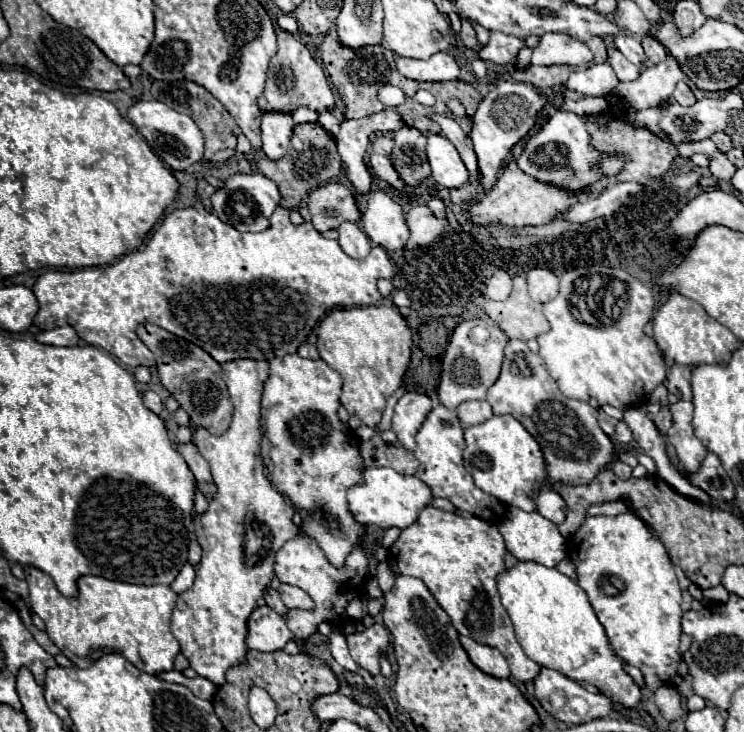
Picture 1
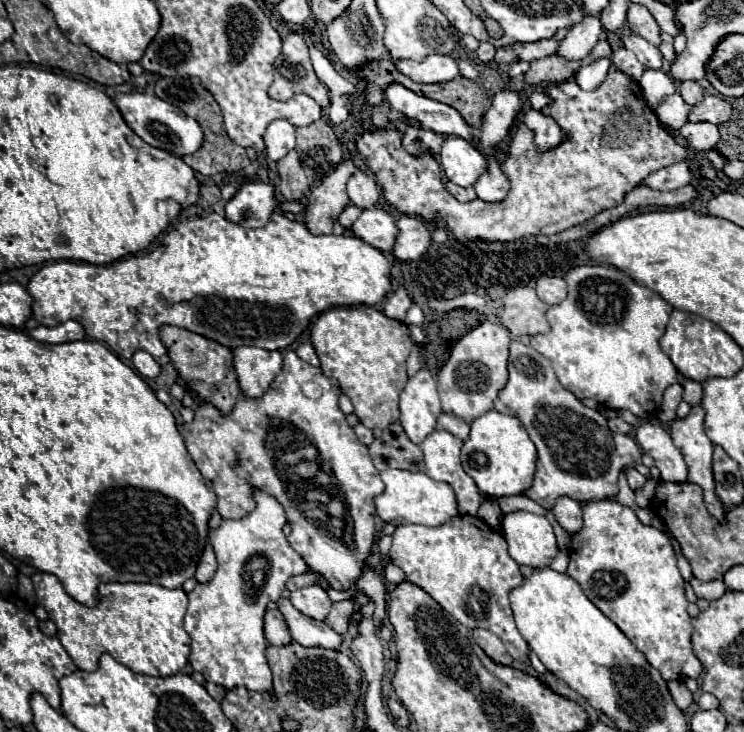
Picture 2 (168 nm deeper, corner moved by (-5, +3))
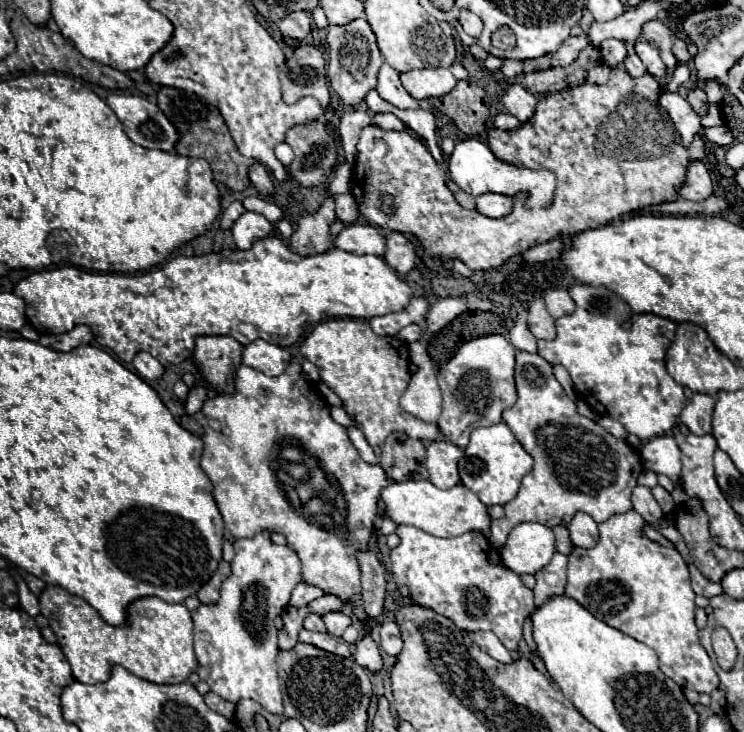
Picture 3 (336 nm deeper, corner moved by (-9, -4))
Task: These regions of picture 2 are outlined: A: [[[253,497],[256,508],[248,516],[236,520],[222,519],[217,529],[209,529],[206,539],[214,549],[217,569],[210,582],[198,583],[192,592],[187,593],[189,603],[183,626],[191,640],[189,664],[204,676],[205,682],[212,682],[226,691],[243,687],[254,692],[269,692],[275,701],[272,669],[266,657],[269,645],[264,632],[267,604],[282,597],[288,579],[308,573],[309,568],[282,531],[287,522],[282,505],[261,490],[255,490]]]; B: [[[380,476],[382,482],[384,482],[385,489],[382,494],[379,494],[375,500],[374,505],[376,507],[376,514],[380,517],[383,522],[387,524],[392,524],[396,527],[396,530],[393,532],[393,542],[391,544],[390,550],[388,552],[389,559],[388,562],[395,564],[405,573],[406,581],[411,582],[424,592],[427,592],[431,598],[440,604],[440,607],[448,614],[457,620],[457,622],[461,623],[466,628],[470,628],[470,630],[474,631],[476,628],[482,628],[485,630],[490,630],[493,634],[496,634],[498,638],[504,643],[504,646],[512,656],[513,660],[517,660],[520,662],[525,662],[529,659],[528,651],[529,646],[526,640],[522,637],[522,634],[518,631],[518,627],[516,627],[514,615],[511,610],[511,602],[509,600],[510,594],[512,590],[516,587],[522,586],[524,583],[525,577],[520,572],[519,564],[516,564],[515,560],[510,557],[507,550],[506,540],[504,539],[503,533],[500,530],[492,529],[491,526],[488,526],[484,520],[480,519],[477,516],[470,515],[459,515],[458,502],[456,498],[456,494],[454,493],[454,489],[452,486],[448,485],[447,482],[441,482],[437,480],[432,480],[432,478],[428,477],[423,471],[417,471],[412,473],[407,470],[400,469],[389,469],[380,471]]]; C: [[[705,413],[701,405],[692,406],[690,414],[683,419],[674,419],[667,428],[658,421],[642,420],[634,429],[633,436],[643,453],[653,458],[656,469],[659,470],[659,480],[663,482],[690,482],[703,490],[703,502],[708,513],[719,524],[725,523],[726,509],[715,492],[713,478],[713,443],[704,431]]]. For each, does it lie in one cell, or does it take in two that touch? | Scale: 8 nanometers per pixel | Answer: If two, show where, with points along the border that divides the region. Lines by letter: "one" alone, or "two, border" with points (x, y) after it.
A: one
B: two, border (458, 515), (456, 514), (437, 526), (403, 523), (396, 527)
C: two, border (667, 427), (671, 440), (681, 454), (687, 468), (687, 480)

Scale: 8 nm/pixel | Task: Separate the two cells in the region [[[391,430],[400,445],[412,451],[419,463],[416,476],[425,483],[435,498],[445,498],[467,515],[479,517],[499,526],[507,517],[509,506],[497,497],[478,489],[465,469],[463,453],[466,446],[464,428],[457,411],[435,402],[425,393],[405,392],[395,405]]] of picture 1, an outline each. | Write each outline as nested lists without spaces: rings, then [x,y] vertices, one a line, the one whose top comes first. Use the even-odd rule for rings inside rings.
[[[405,392],[397,401],[391,430],[407,451],[416,449],[416,435],[433,406],[434,401],[425,393]]]
[[[435,402],[416,435],[414,454],[419,463],[416,476],[429,487],[434,498],[449,499],[456,508],[462,509],[467,515],[479,517],[499,526],[507,517],[509,506],[499,501],[497,497],[478,489],[472,475],[465,469],[464,428],[456,410],[445,407],[441,402]]]

